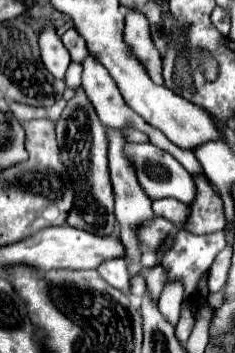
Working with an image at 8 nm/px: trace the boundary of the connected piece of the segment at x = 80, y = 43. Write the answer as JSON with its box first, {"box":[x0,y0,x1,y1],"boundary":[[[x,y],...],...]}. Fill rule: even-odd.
{"box":[61,28,89,62],"boundary":[[[71,28],[71,30],[67,30],[61,38],[63,38],[65,48],[67,48],[67,50],[69,50],[69,54],[71,54],[71,60],[73,60],[73,62],[83,62],[83,60],[85,60],[85,56],[89,54],[87,44],[85,44],[85,40],[83,40],[83,36],[81,36],[75,28]]]}

